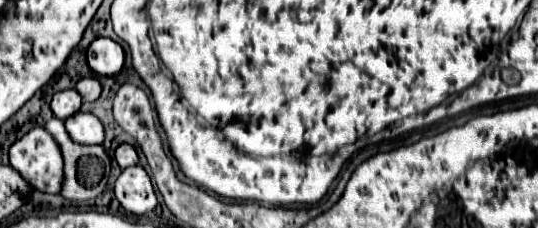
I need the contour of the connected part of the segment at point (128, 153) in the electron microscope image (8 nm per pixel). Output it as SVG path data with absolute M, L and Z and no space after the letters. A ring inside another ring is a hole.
M129 143L119 145L119 147L115 149L115 161L119 163L121 169L131 167L131 165L137 165L137 151L135 151L135 147L129 145Z

